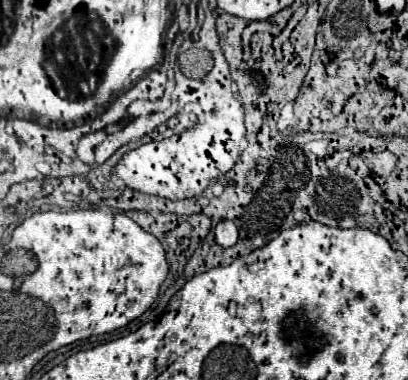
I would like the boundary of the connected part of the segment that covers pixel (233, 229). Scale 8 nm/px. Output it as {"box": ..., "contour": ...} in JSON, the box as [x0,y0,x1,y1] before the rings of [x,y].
{"box":[215,220,239,248],"contour":[[[223,220],[215,226],[215,244],[221,248],[231,248],[239,240],[239,230],[231,220]]]}

